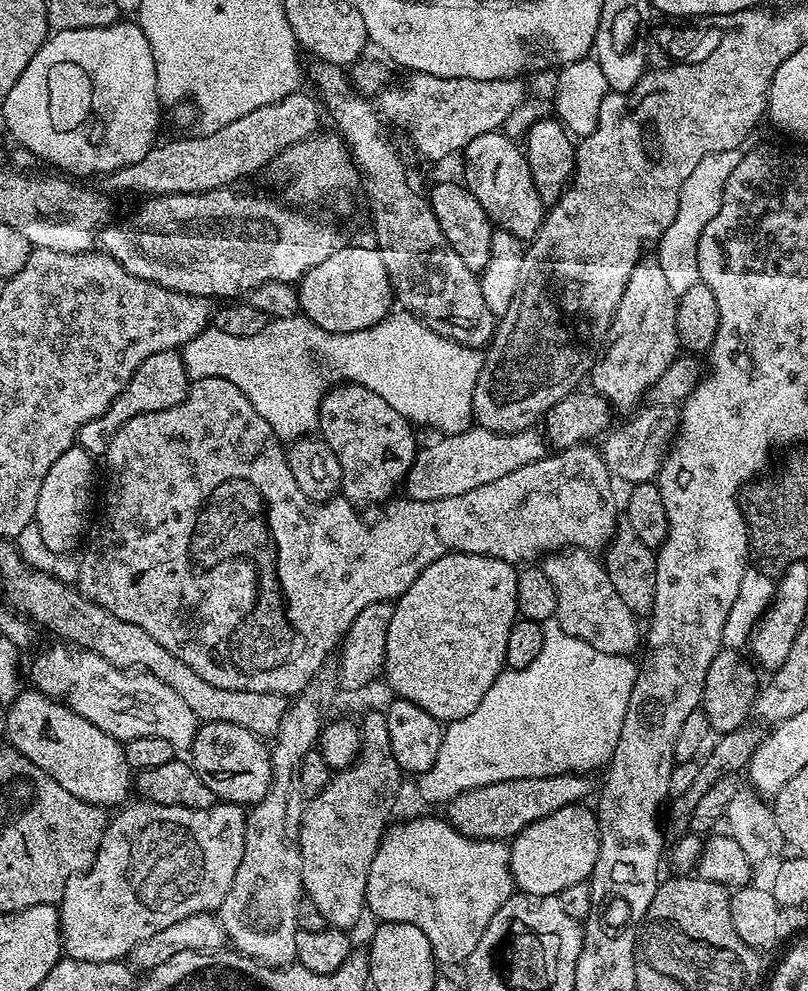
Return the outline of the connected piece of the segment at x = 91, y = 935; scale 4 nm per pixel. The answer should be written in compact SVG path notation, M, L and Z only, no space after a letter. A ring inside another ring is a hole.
M147 802L135 803L121 807L115 813L117 816L113 815L109 819L108 829L104 831L104 840L100 844L96 860L91 868L80 872L77 876L72 876L66 882L58 907L60 909L60 939L67 959L82 962L124 960L132 953L134 946L138 946L138 942L146 942L146 938L154 938L154 934L158 934L158 930L166 930L166 926L174 926L174 922L182 922L182 918L190 918L199 912L215 913L234 882L234 874L242 862L244 835L246 834L246 812L241 805L217 802L212 808L202 809L187 808L186 806L158 806Z

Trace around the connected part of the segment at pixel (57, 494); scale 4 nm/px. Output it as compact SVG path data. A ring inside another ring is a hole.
M74 446L66 450L66 454L62 454L54 466L50 466L50 470L46 470L46 478L42 478L42 494L38 494L34 523L42 533L42 542L46 542L50 550L72 554L77 551L76 547L81 547L85 539L84 527L88 524L88 511L92 508L92 483L96 480L96 464L97 461L85 448Z

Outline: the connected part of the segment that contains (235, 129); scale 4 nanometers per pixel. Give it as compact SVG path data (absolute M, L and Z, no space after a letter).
M297 90L278 102L258 106L258 110L250 110L250 114L242 114L242 118L234 118L234 122L222 126L222 130L195 134L196 136L190 137L189 140L168 140L165 144L157 142L148 151L146 158L142 158L142 162L134 162L130 166L122 166L118 170L107 173L103 177L105 184L103 187L113 188L116 192L148 192L144 194L153 197L173 196L179 192L182 194L209 192L227 188L237 182L244 182L240 180L262 171L268 163L269 167L290 145L302 142L307 136L317 135L321 127L319 126L320 112L322 116L321 105L315 95L303 96L302 93L303 91Z

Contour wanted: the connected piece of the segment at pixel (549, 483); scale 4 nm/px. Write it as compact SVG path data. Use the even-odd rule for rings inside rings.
M226 378L192 380L186 398L178 402L178 406L130 418L130 422L123 424L118 434L114 434L106 453L107 460L108 485L104 488L104 517L100 520L100 533L92 541L87 541L88 549L86 544L84 556L79 557L78 587L95 604L110 610L110 614L122 622L134 622L134 626L142 626L150 638L166 646L170 654L182 658L182 662L186 662L194 674L206 678L206 682L214 686L222 686L222 690L276 692L285 698L299 696L300 691L318 674L318 670L329 663L328 655L331 652L333 655L339 649L354 618L358 618L366 606L374 606L374 602L383 600L399 600L403 592L410 590L418 574L426 570L426 566L438 562L438 558L450 552L493 556L507 564L520 566L525 562L539 561L561 548L585 548L593 554L599 553L607 549L618 527L616 496L612 493L614 477L600 455L599 447L588 442L553 451L541 460L530 462L510 474L502 474L502 478L494 478L494 482L486 482L486 486L474 486L474 490L466 490L466 494L437 500L393 499L373 524L367 524L360 513L363 511L343 494L321 502L306 498L306 494L298 490L298 482L294 482L294 474L290 474L285 445L274 434L270 422L266 422L266 418L262 418L262 414L250 406L250 398L246 398L246 394L242 394L234 382L226 382Z

